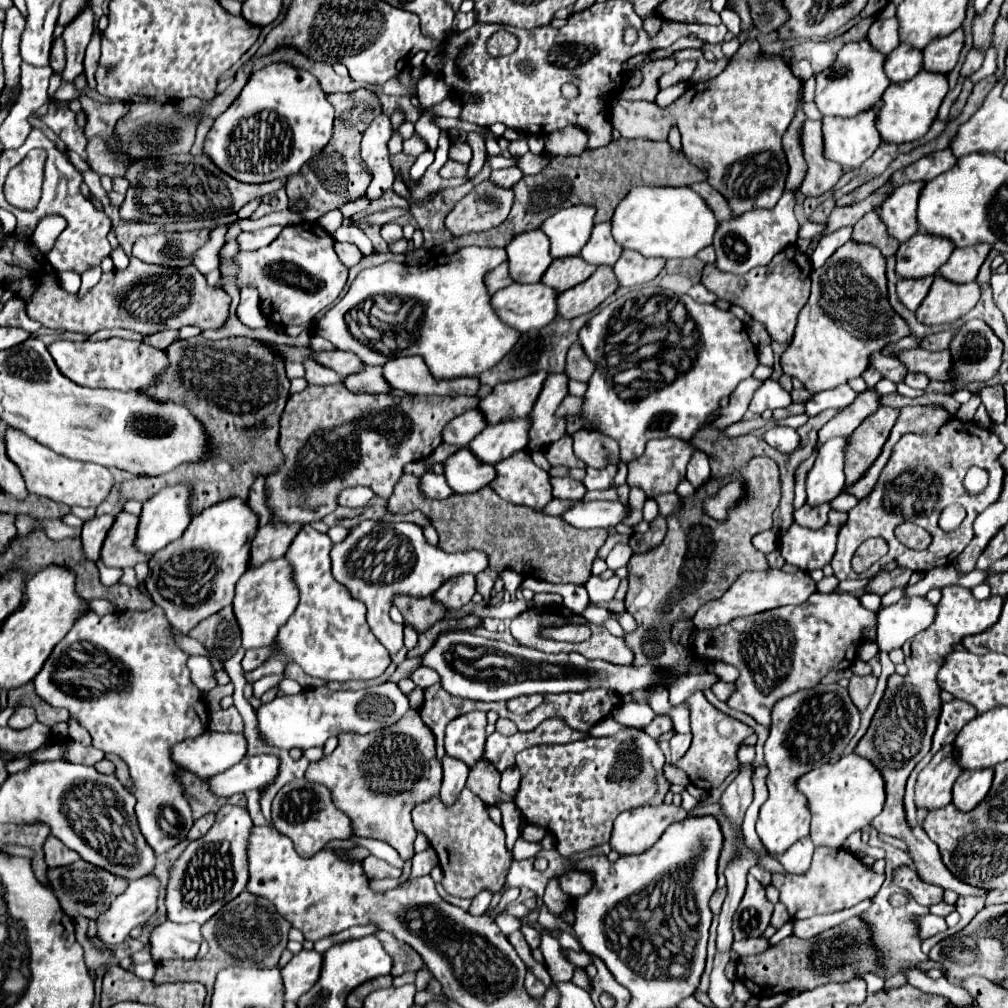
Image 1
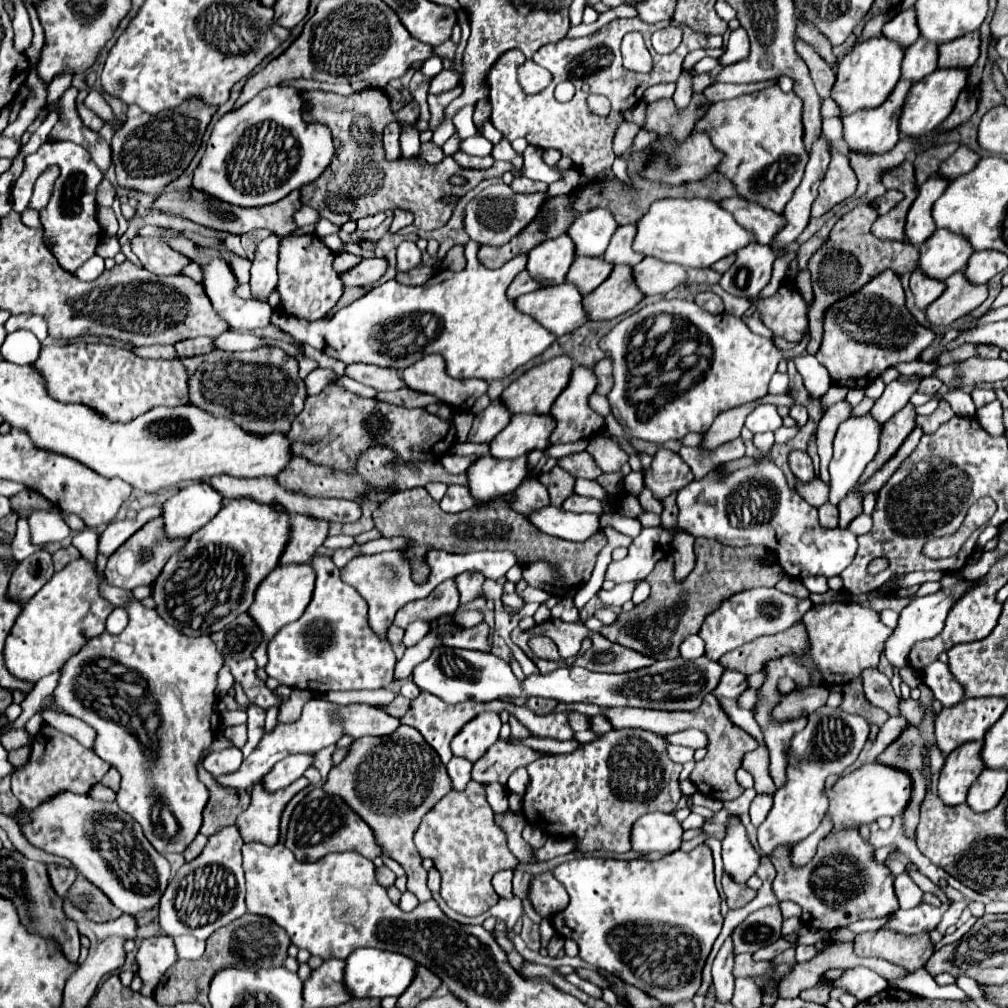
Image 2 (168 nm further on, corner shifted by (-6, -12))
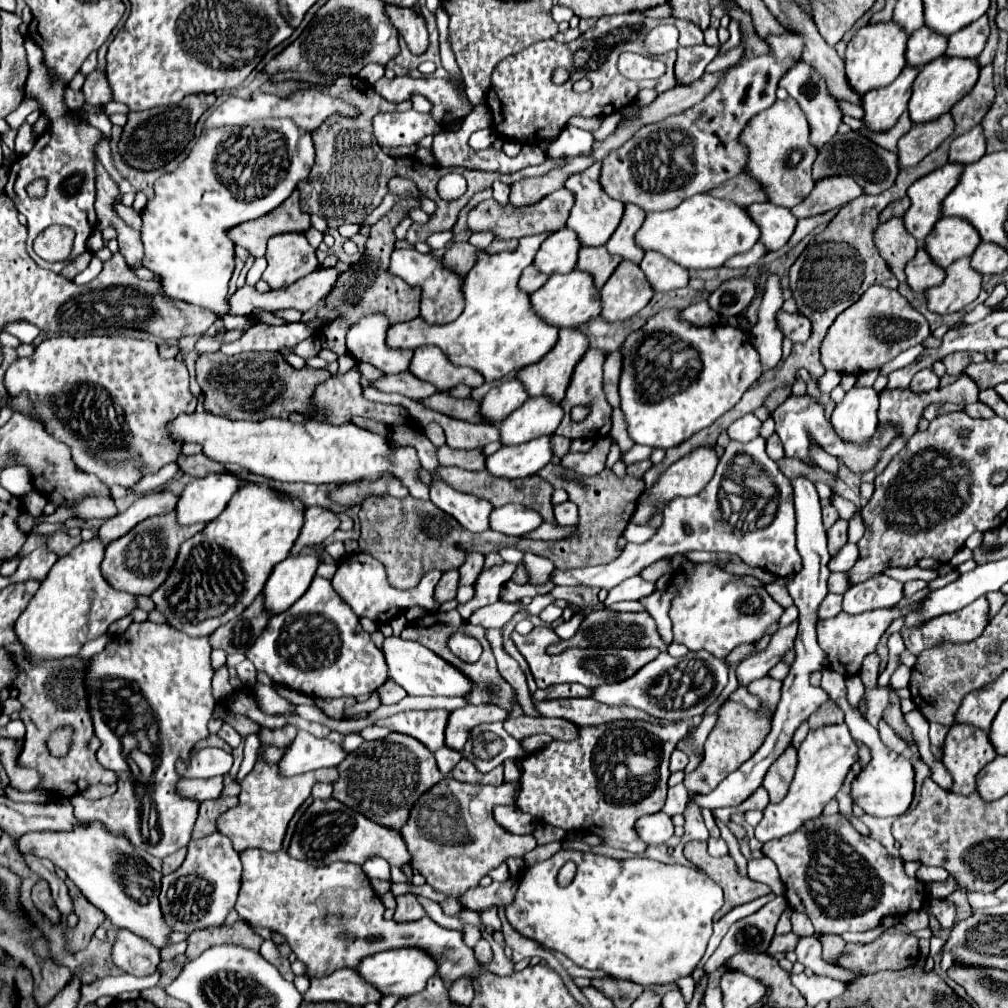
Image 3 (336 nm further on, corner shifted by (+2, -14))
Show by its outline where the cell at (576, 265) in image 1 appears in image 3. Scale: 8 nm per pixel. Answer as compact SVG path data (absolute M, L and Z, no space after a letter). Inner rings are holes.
M583 246L579 252L579 262L577 262L577 270L589 272L593 274L595 286L601 288L609 276L613 274L613 270L619 266L623 258L609 254L605 246Z

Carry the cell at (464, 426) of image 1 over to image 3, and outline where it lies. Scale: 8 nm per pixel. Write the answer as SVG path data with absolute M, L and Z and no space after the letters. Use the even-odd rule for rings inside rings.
M519 378L505 380L499 386L493 386L481 402L481 414L489 422L503 422L507 414L515 412L527 400L525 386Z

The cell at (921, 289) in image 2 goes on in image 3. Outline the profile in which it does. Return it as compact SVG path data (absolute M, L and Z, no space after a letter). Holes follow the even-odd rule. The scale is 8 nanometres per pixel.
M919 248L915 258L907 262L905 274L907 274L907 284L915 292L925 292L927 288L937 286L945 278L945 270L935 262L931 262L931 256L927 254L925 248Z

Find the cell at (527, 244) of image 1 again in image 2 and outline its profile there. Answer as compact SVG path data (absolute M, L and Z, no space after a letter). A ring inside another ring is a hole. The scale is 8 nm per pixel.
M567 234L541 242L531 252L527 252L527 272L545 286L555 286L565 280L565 274L575 258L575 246Z

